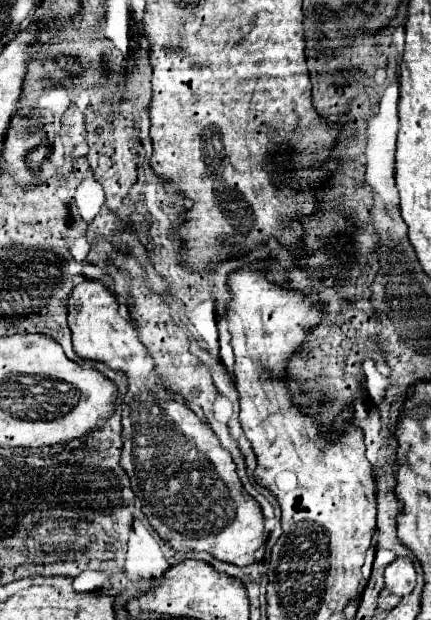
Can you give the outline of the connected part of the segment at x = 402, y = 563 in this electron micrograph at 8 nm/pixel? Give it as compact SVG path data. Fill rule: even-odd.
M397 558L385 568L385 588L397 598L405 598L415 588L415 568L409 558Z

